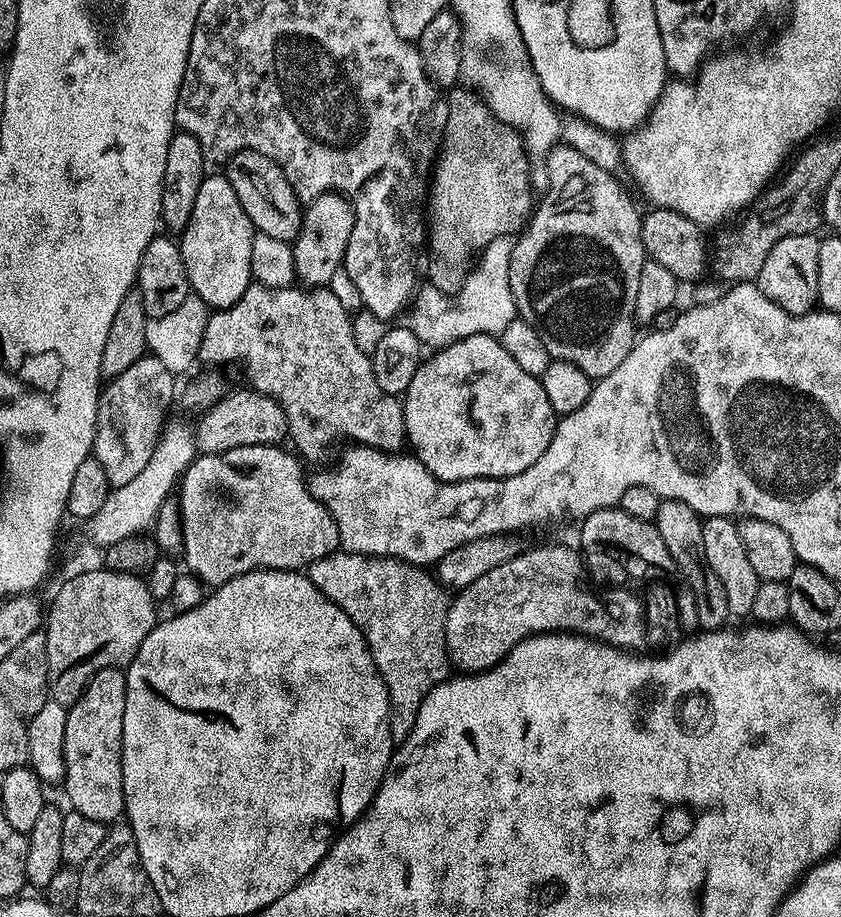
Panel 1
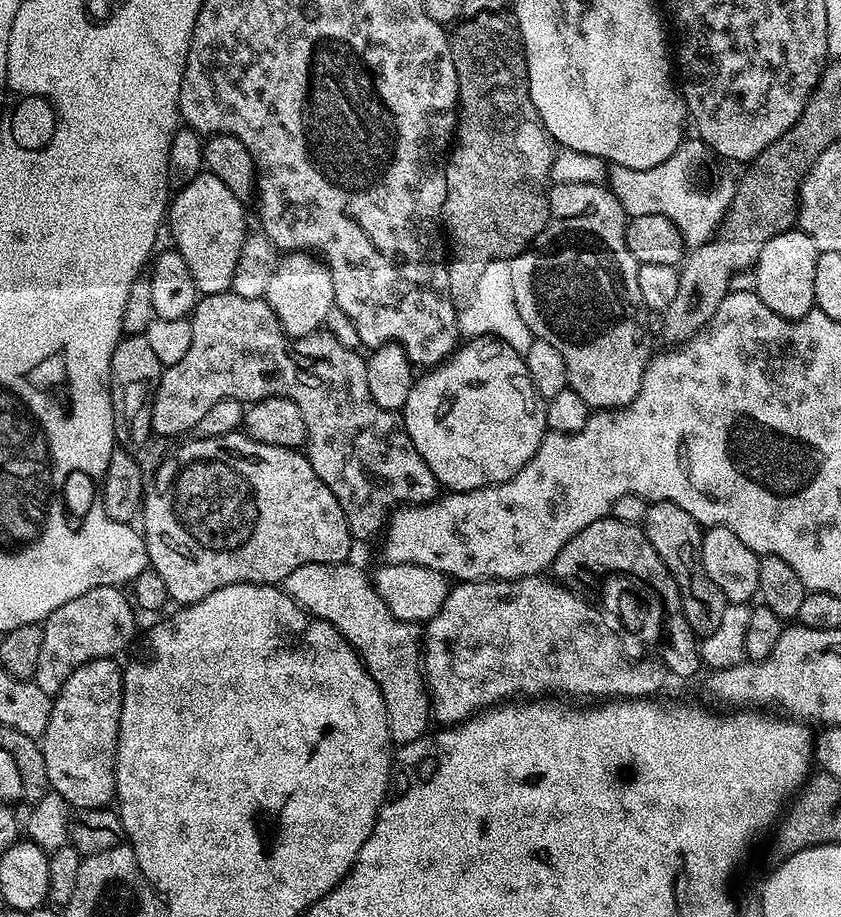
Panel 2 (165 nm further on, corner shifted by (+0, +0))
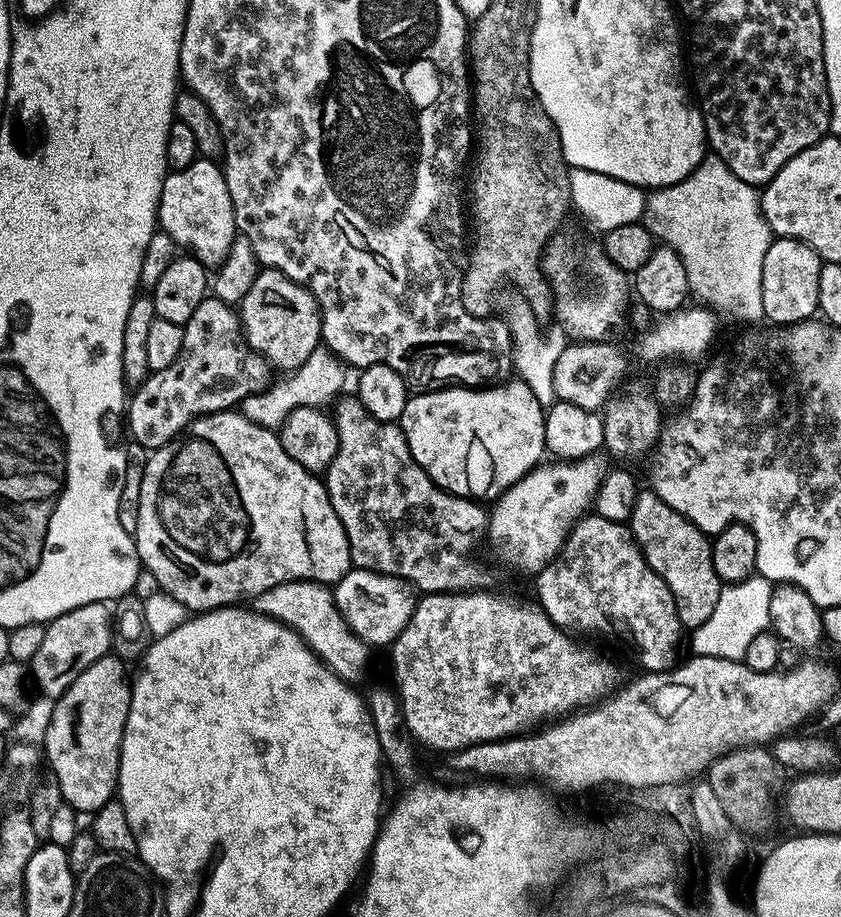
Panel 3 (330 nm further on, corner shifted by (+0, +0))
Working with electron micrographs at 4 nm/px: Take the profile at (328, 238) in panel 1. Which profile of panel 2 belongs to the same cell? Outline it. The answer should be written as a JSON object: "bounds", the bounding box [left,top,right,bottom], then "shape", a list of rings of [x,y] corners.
{"bounds":[264,252,336,338],"shape":[[[289,252],[279,257],[270,290],[266,290],[264,299],[270,310],[274,310],[282,330],[293,338],[321,331],[325,327],[324,319],[336,308],[334,282],[327,264],[306,252]]]}

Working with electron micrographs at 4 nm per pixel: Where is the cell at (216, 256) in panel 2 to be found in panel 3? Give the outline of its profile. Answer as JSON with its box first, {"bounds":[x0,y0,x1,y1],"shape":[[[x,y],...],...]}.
{"bounds":[158,158,238,270],"shape":[[[197,158],[190,166],[169,171],[160,195],[158,224],[163,232],[170,234],[170,238],[174,238],[177,249],[194,257],[197,262],[209,270],[220,267],[220,263],[224,261],[226,254],[230,254],[230,246],[236,241],[238,233],[230,190],[226,186],[226,178],[221,165],[215,159]]]}

